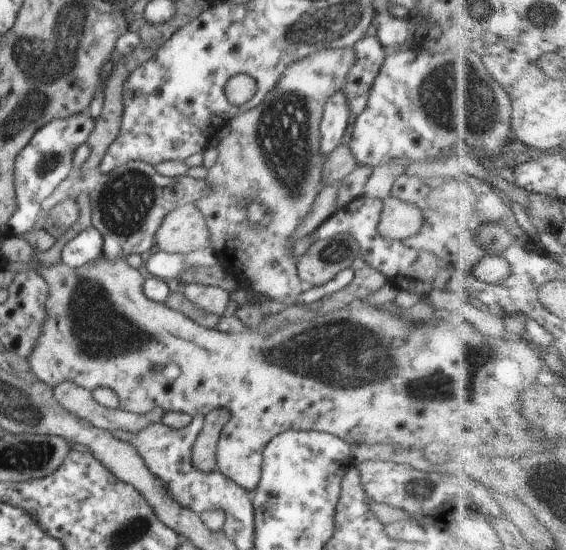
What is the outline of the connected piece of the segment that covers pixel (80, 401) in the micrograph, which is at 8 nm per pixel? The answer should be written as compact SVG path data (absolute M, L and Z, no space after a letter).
M71 380L58 383L52 389L57 403L67 411L90 421L100 430L112 433L140 432L140 429L146 425L161 422L164 414L162 409L152 409L146 414L136 414L121 408L113 409L102 406L91 391Z

